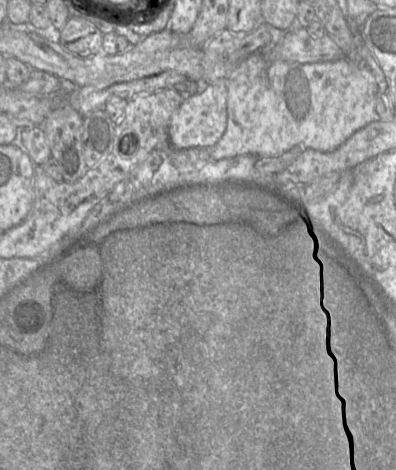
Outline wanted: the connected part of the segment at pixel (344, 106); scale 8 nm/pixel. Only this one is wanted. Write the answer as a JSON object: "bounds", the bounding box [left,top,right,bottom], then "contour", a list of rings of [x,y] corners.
{"bounds":[210,51,380,160],"contour":[[[258,51],[243,59],[227,78],[227,125],[226,130],[217,143],[210,149],[210,158],[220,160],[243,154],[252,154],[257,157],[276,157],[293,149],[303,147],[320,152],[333,152],[339,148],[355,132],[372,122],[380,120],[376,112],[376,83],[371,71],[360,63],[350,62],[346,57],[333,62],[320,63],[293,63],[279,59],[270,59],[265,51]]]}

